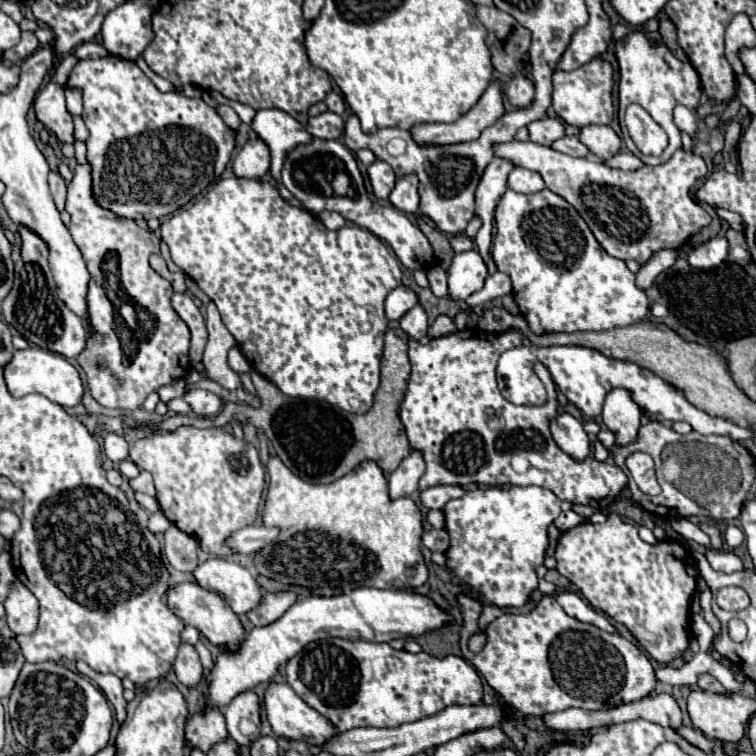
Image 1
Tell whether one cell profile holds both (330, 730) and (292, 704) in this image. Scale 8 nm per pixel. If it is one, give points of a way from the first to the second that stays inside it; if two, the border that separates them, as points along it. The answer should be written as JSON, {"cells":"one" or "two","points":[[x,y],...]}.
{"cells":"one","points":[[308,726]]}

